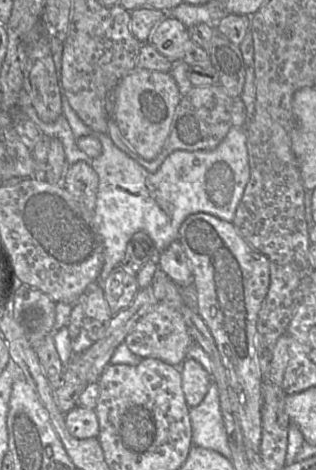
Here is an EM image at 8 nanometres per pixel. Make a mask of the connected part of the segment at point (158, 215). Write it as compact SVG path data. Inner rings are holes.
M63 88L61 101L63 113L52 123L42 121L30 103L22 103L17 112L22 113L23 119L33 121L45 136L57 138L61 141L68 165L72 165L78 161L84 161L98 174L99 180L95 217L99 233L102 235L104 242L104 263L95 283L96 285L102 287L102 282L108 277L111 271L121 263L128 242L132 236L140 230L148 233L154 242L156 250L158 253L161 253L172 242L179 240L180 226L184 220L192 214L208 213L226 222L232 222L234 220L237 207L250 178L245 127L232 125L225 138L212 150L176 150L166 157L156 172L151 173L120 150L108 134L95 131L85 125L71 107L67 97L63 95ZM82 136L93 136L99 139L102 144L102 153L100 156L92 158L77 147L76 139Z

